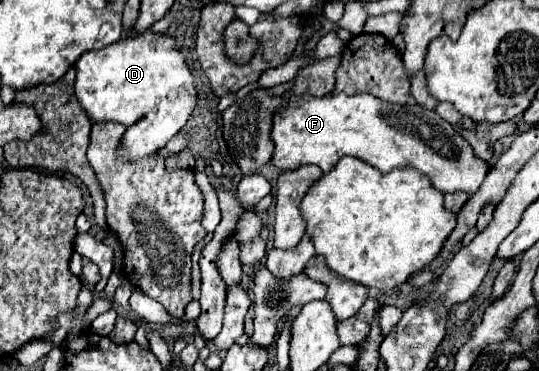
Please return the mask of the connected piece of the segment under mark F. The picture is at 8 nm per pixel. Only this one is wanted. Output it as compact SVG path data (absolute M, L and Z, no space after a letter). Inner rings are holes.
M328 94L322 98L314 96L290 96L290 102L286 108L282 108L274 116L272 126L272 140L274 140L274 156L272 162L282 170L292 170L302 164L316 164L324 172L328 172L342 156L356 156L364 160L366 164L378 168L382 174L394 170L394 168L416 168L422 174L426 174L432 182L432 186L440 192L466 192L468 196L474 196L480 188L480 184L486 178L486 172L490 170L488 162L474 156L470 144L456 132L452 124L442 120L436 112L424 110L420 106L398 106L390 102L382 102L372 94Z

